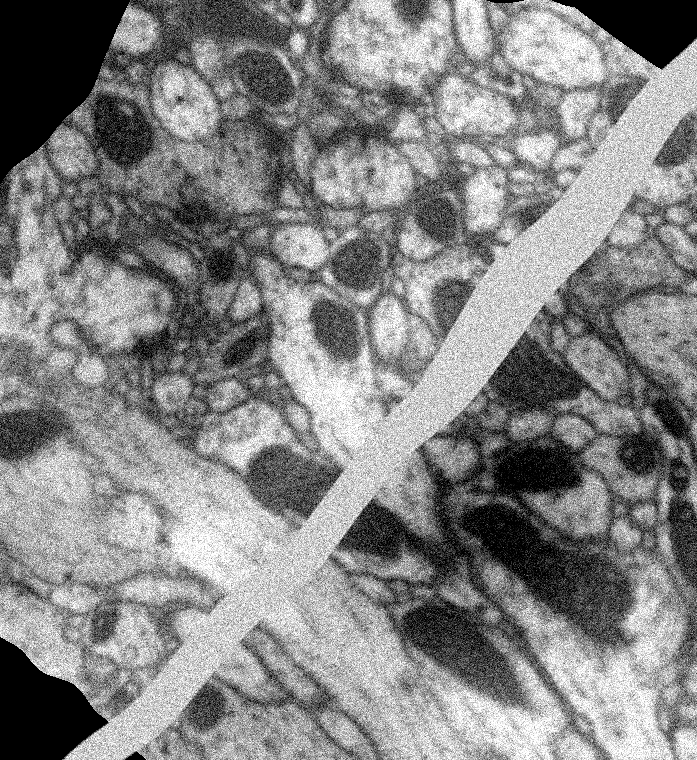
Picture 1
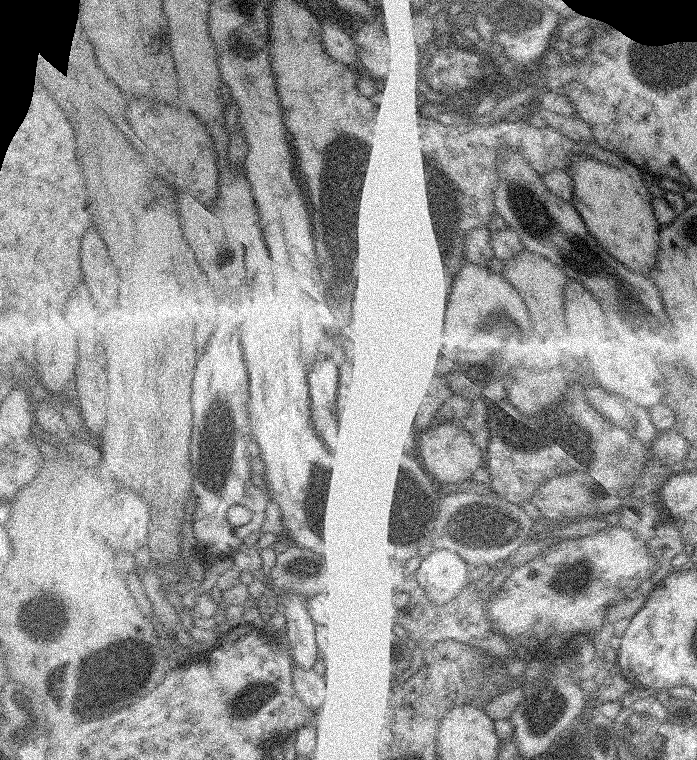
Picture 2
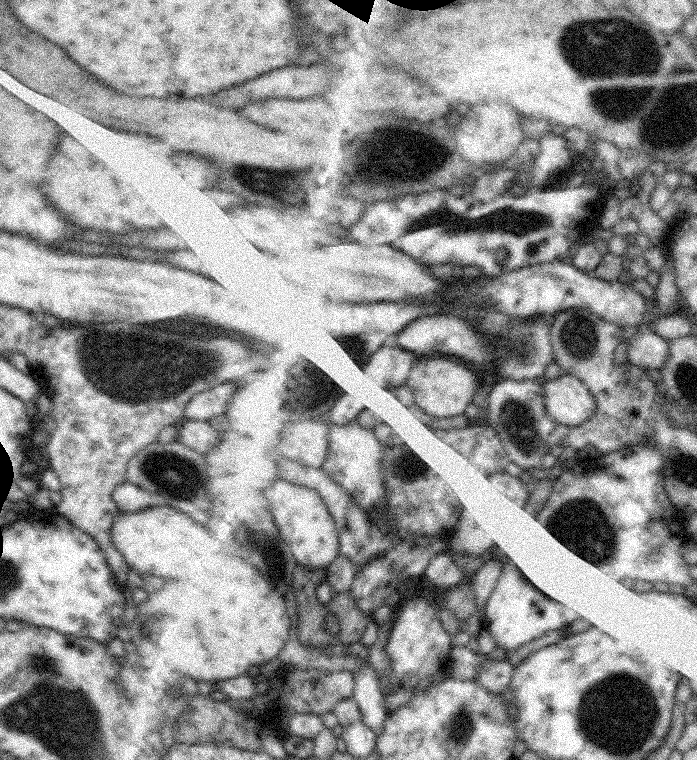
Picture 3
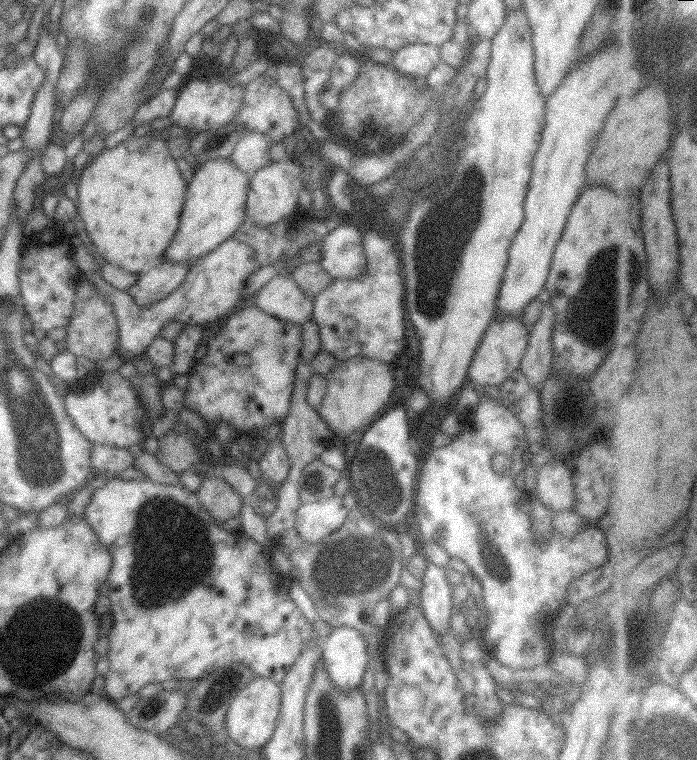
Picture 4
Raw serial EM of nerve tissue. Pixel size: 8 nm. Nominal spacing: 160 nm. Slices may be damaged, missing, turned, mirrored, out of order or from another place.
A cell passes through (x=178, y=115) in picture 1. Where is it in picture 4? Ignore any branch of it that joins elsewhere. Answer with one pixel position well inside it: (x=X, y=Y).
(x=252, y=715)

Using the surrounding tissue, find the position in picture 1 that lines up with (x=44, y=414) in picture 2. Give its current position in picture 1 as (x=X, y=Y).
(x=177, y=633)

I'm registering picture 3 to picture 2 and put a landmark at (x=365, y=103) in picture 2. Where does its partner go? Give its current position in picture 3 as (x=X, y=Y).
(x=42, y=354)

